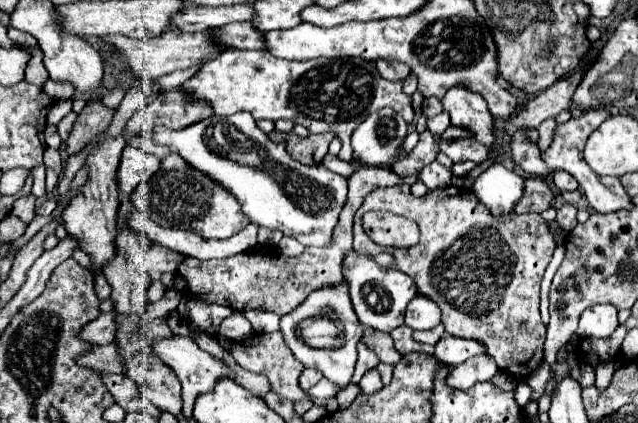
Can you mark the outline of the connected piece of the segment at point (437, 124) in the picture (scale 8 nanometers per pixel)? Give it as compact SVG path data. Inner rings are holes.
M446 111L428 120L427 128L432 134L442 134L450 126L450 117Z

